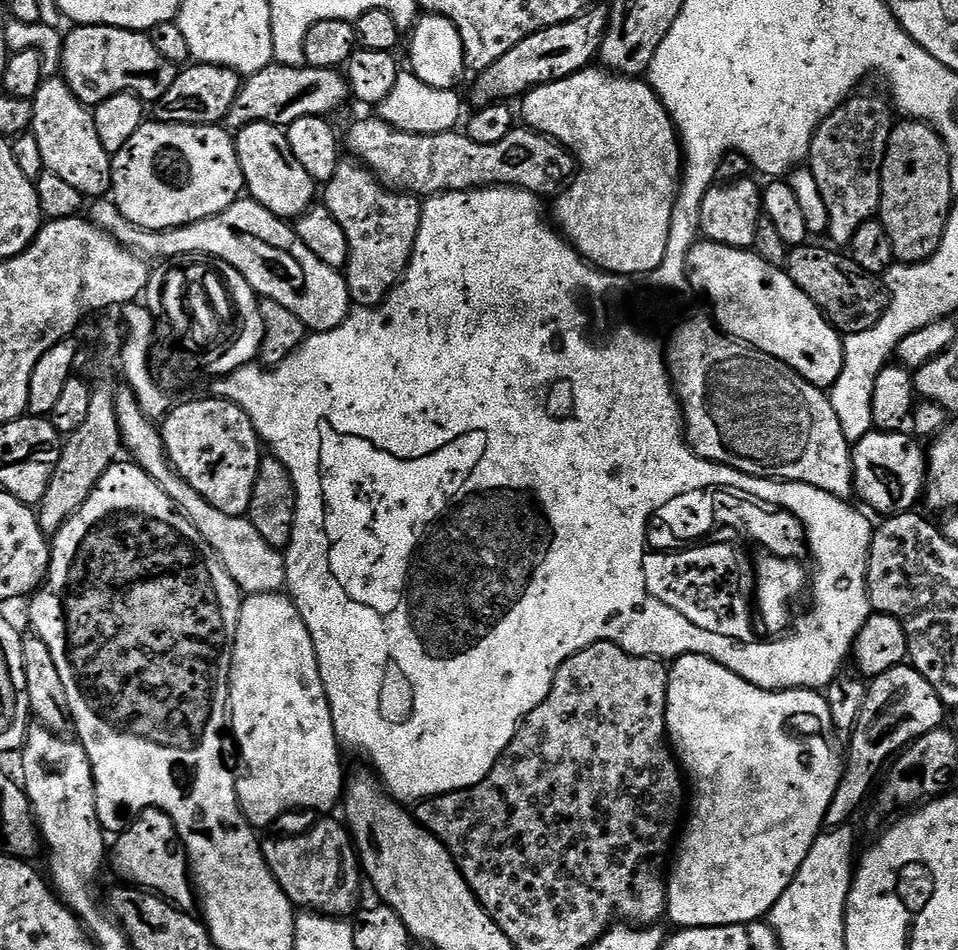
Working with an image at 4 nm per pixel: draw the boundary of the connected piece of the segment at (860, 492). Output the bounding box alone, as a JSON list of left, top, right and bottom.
[851,431,926,514]

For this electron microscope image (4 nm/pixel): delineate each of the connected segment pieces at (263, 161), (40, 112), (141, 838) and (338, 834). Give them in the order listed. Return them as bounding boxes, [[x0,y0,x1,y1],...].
[[234,122,318,218],[30,78,112,198],[110,808,198,912],[262,818,362,918]]

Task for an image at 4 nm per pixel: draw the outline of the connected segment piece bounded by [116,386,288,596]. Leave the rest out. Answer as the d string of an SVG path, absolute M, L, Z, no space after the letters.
M126 386L121 387L116 393L116 414L120 427L120 439L127 455L129 452L132 455L129 457L137 466L146 470L146 474L150 474L150 478L154 478L154 482L158 482L158 486L166 490L168 497L176 503L180 513L194 526L194 530L198 530L198 534L206 538L210 550L214 550L226 574L234 578L241 593L253 596L254 594L280 592L288 582L288 571L284 565L285 553L267 544L258 534L258 530L254 530L247 515L222 514L222 510L210 506L206 498L202 498L202 494L194 490L194 486L190 486L177 474L172 463L168 461L161 429L149 420L148 416L142 414L142 408L138 406L138 398L134 398L134 394Z

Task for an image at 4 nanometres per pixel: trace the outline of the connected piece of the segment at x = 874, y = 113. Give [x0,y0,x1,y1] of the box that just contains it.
[806,95,894,246]

